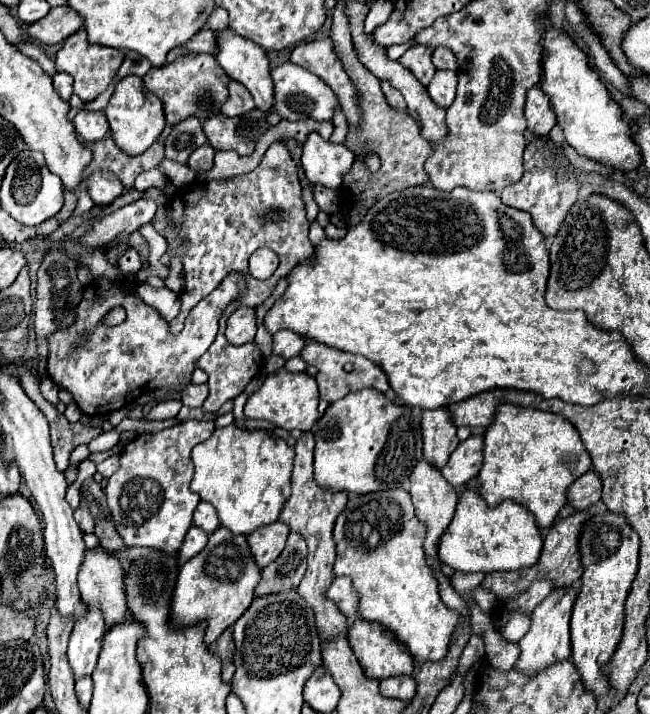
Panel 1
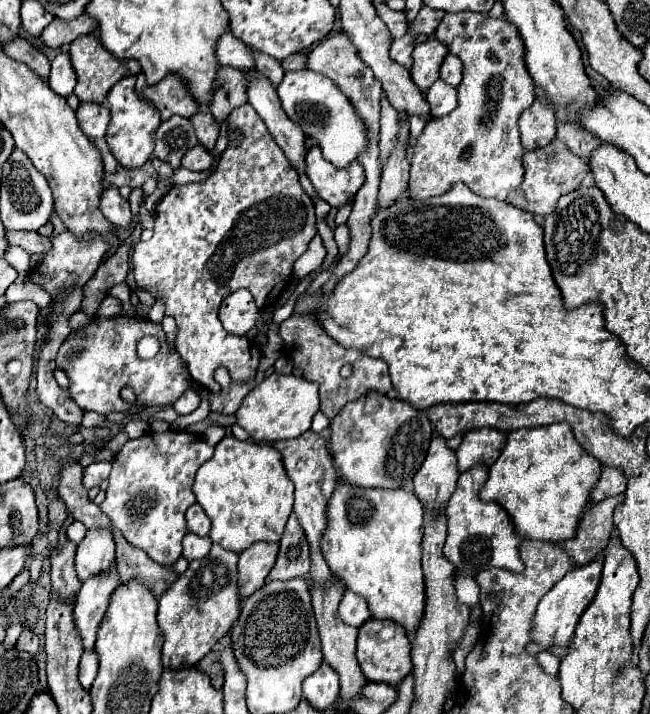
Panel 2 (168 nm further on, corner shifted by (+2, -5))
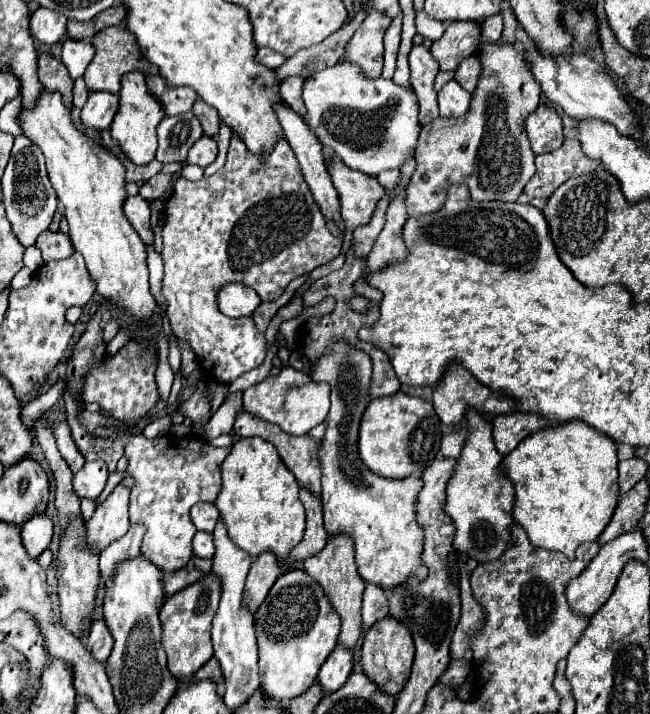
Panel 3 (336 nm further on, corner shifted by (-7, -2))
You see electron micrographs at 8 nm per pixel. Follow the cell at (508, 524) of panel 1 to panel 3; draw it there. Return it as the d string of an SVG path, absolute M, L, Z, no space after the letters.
M469 412L467 426L469 426L467 444L461 450L455 474L447 484L445 512L453 518L455 524L453 548L461 554L467 554L477 564L485 564L499 560L503 552L511 546L511 528L515 524L513 520L515 492L513 484L499 472L503 456L497 452L493 444L491 424L481 414Z

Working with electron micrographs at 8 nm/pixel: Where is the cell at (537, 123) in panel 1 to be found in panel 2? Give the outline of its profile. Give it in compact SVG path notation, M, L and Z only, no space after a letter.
M534 101L532 107L528 107L520 115L518 125L522 133L522 147L526 151L534 151L548 145L556 135L556 115L540 101Z

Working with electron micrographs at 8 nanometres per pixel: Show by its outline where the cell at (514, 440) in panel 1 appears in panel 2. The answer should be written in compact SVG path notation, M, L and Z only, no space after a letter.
M566 421L530 429L516 429L508 433L508 443L502 455L490 467L488 481L484 483L484 489L480 489L480 499L500 503L512 517L514 529L516 533L520 533L522 539L568 541L572 539L572 535L576 535L576 527L582 519L586 503L590 501L592 487L600 479L600 469L602 469L600 461L580 447Z

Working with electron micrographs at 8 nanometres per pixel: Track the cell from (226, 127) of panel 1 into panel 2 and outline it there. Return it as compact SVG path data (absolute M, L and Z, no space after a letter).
M200 109L196 115L190 117L190 121L194 125L194 131L196 131L200 145L204 145L208 151L212 151L214 143L218 139L218 133L220 133L220 125L212 117L212 113L206 109Z

